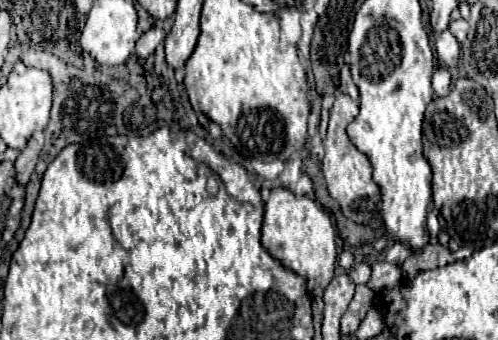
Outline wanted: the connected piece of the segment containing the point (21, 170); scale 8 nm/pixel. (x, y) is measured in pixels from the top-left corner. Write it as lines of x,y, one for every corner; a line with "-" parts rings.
30,139
28,141
28,145
26,145
26,149
22,149
22,153
18,155
18,159
16,159
16,179
18,179
18,183
28,183
30,181
30,175
32,175
32,171
34,171
34,167
36,167
36,163
38,163
38,155
40,155
40,143
36,141
36,139

